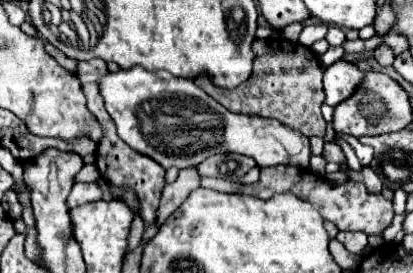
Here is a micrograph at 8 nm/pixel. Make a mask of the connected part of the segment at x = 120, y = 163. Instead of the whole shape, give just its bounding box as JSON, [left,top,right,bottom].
[83,82,165,226]

